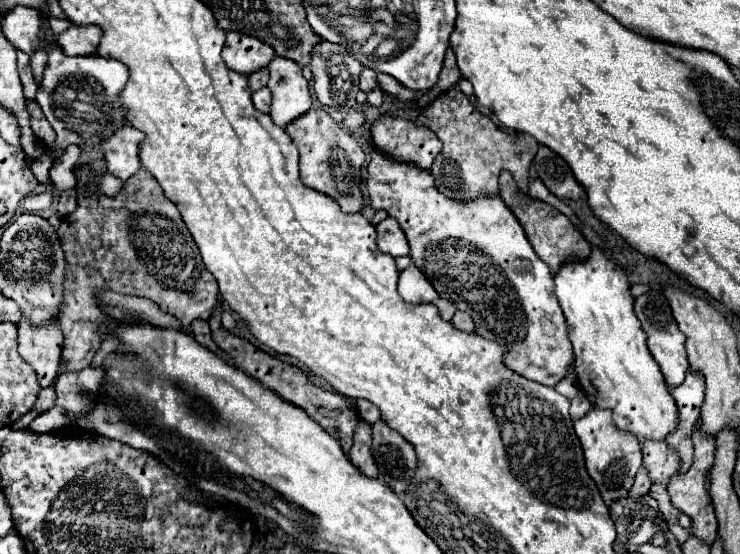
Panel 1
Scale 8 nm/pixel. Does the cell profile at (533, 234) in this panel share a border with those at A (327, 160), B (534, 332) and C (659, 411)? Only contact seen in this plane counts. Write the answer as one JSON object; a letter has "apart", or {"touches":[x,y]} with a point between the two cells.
{"A":"apart","B":{"touches":[525,234]},"C":{"touches":[573,256]}}

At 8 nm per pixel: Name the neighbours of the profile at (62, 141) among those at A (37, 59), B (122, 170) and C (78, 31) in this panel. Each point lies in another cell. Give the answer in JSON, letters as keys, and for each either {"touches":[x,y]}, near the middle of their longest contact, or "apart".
{"A":{"touches":[45,63]},"B":{"touches":[113,134]},"C":{"touches":[68,54]}}

